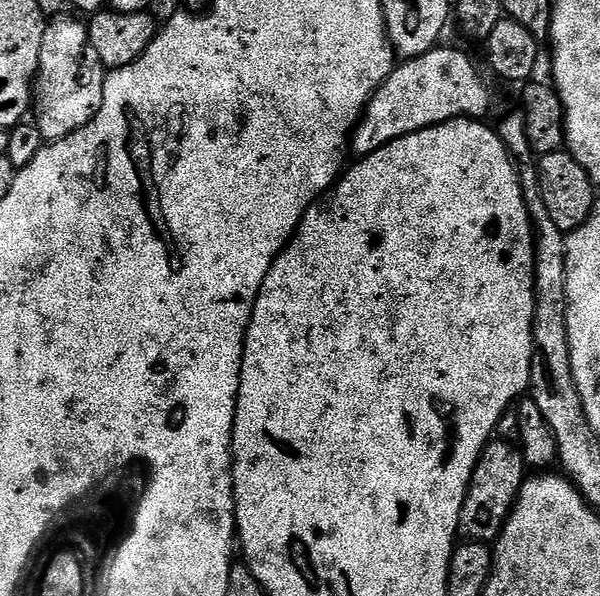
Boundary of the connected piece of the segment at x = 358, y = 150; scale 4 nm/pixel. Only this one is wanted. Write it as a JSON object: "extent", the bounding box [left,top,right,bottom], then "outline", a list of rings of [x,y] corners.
{"extent":[351,45,493,156],"outline":[[[438,45],[414,59],[398,62],[385,79],[385,84],[369,99],[365,114],[351,136],[354,156],[375,153],[383,145],[404,135],[413,135],[436,123],[452,119],[480,119],[493,107],[493,91],[485,84],[477,67],[461,51]]]}

